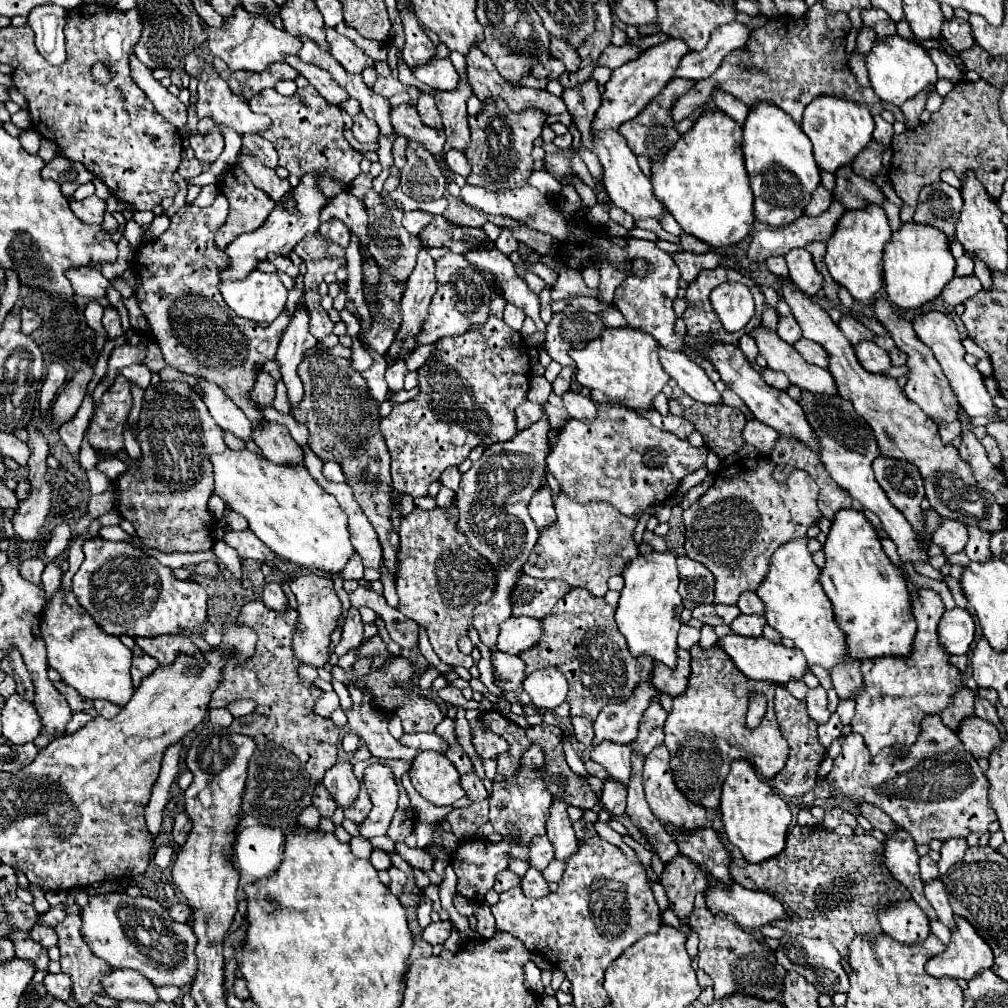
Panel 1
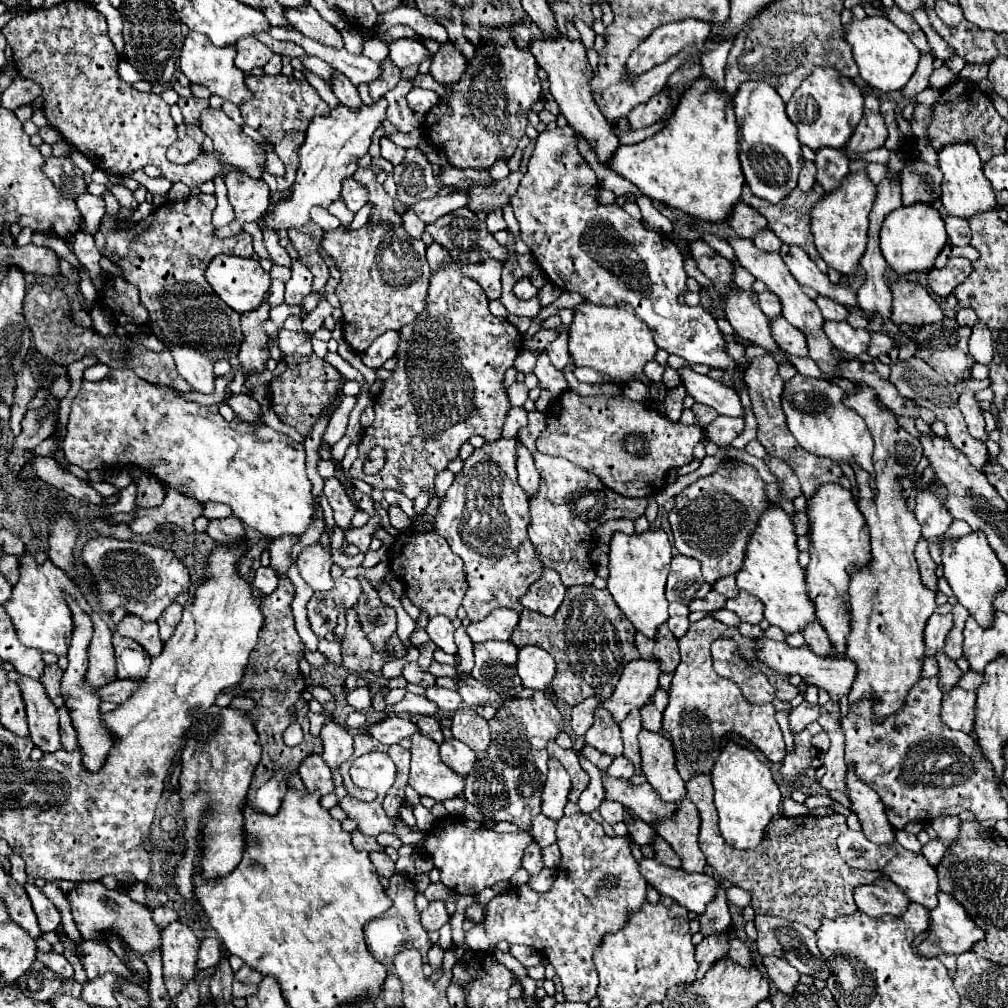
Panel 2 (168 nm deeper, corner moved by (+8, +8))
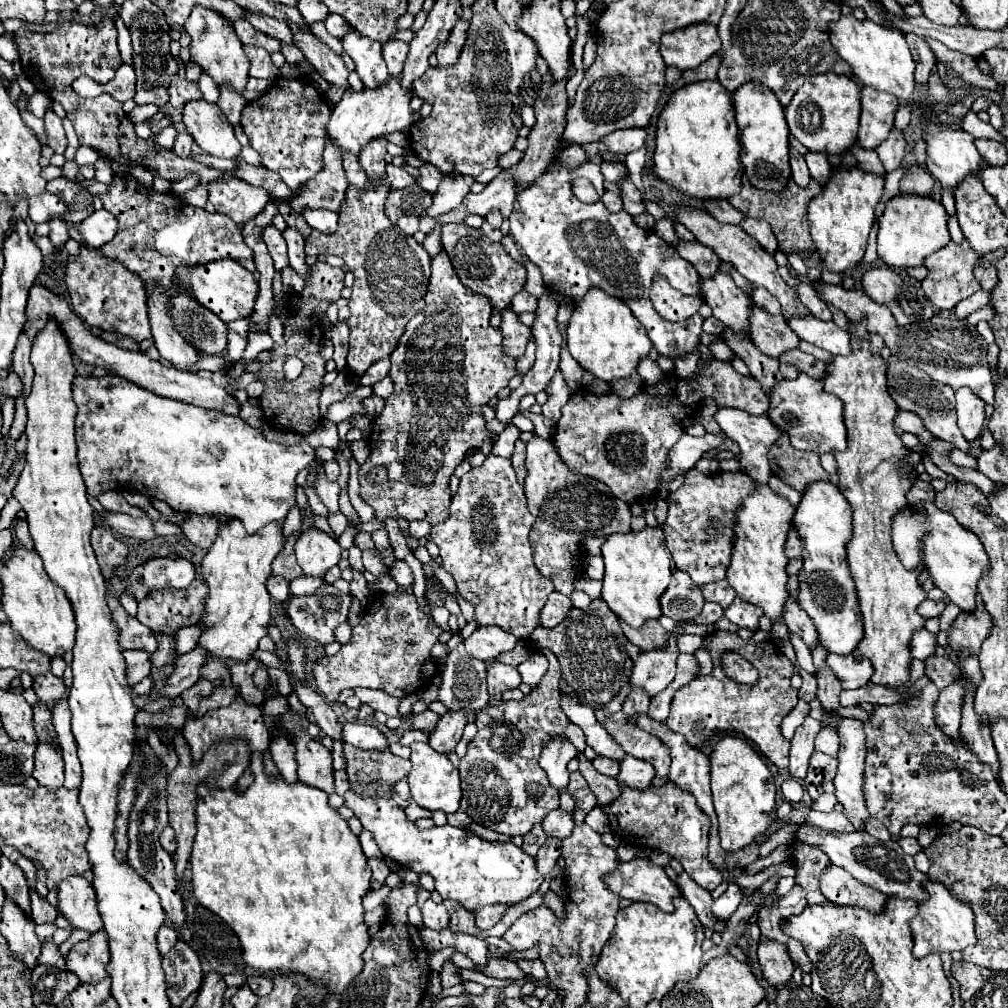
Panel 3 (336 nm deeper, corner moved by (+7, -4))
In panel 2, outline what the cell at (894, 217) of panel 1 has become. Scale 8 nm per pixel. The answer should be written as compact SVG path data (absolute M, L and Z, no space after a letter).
M868 163L868 177L870 181L878 187L882 183L882 179L886 177L886 165L878 165L878 163Z

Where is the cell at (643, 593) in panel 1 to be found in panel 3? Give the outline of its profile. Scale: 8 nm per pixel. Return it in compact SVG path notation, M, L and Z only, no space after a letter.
M645 527L639 533L613 533L603 543L601 557L605 561L601 599L609 605L609 609L631 627L639 627L647 619L661 617L659 597L671 581L671 555L665 547L663 529Z

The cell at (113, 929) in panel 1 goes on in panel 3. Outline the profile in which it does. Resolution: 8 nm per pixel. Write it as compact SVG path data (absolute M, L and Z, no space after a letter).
M67 877L57 887L57 907L61 915L77 929L101 931L103 921L97 909L97 897L93 885L83 877Z

